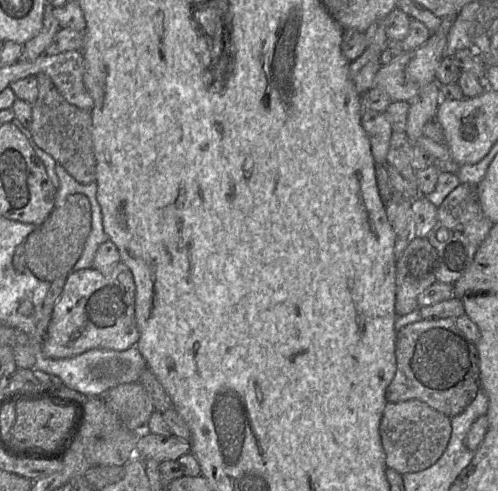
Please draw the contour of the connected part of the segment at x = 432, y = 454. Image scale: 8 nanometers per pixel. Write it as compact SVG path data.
M420 400L388 402L379 432L387 467L402 475L415 473L435 464L444 453L451 437L451 418Z

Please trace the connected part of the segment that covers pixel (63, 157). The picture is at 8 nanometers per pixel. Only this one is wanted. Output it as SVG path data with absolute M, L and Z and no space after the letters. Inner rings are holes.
M37 74L38 97L32 105L29 130L34 142L61 164L78 182L96 182L96 159L92 143L91 110L84 110L67 102L46 74Z

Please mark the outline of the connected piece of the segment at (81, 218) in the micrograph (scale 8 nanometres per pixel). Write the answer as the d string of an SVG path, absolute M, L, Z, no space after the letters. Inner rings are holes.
M71 194L67 197L64 205L58 209L54 207L46 220L30 233L24 241L27 267L39 279L53 282L60 277L67 277L75 266L76 258L79 257L92 222L92 209L89 199L84 194Z

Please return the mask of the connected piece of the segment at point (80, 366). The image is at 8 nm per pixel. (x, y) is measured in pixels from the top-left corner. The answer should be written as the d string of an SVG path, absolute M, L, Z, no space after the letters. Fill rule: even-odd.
M132 346L131 348L123 351L111 349L90 349L80 355L61 359L45 357L42 353L42 348L40 348L36 353L36 362L31 370L42 370L49 374L56 375L63 381L63 384L66 387L74 389L84 394L86 397L102 397L108 390L118 385L139 382L140 375L145 368L147 368L147 363L144 357L136 346Z

